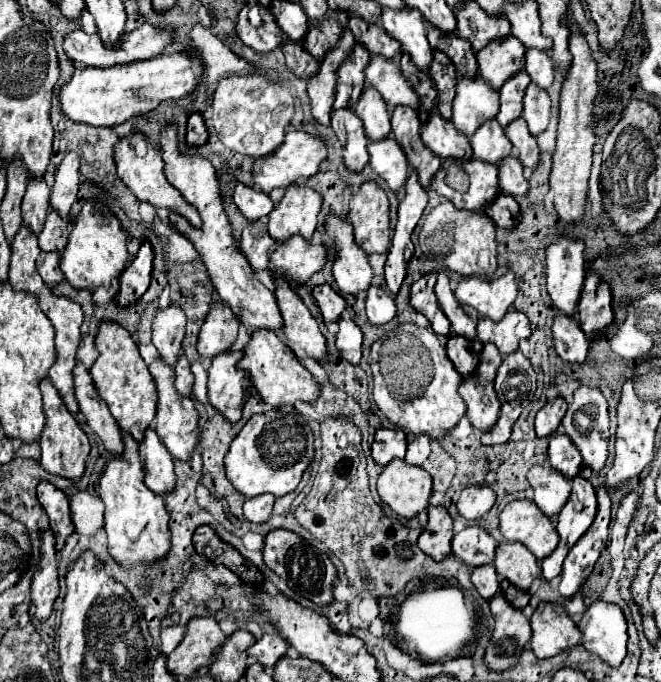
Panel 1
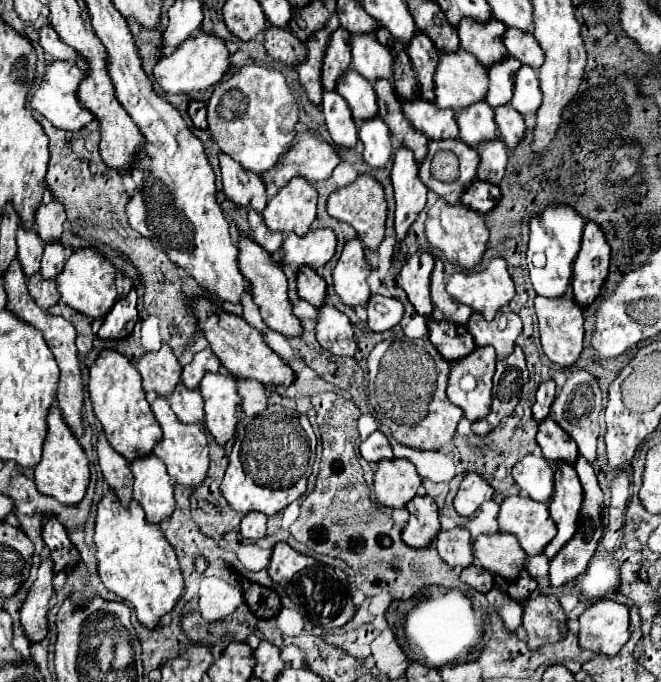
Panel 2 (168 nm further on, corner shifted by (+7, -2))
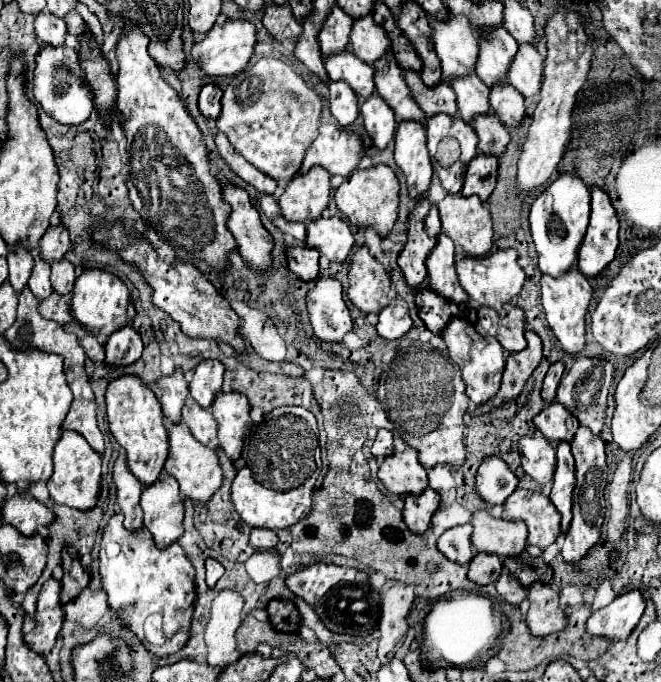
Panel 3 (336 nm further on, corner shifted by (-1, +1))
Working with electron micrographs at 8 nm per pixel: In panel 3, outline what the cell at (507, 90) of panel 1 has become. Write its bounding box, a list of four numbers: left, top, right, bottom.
[476,26,518,86]

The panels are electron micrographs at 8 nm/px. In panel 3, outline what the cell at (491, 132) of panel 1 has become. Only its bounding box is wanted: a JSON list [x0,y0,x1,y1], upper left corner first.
[450,74,490,122]

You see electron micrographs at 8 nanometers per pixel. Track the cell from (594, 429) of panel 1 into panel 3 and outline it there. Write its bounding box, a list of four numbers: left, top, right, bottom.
[556,356,614,434]

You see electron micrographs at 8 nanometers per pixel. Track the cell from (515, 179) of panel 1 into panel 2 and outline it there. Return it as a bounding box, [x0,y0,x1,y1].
[478,139,508,185]

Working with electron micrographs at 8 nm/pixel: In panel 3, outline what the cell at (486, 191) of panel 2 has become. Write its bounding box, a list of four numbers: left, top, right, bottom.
[462,154,498,202]

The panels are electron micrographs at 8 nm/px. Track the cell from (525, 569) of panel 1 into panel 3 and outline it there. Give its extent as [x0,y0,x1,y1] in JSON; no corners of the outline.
[472,510,526,556]

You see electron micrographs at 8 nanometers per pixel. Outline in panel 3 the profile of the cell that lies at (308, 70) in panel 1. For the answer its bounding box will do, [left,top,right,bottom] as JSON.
[262,2,300,42]

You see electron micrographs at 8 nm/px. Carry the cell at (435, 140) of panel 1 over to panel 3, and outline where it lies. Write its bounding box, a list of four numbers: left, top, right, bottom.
[404,72,456,118]

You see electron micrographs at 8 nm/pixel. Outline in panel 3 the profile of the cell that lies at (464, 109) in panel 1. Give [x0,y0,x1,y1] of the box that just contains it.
[428,14,478,78]

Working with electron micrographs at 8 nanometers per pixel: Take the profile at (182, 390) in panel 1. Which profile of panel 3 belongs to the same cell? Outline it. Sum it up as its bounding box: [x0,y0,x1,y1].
[182,396,218,444]

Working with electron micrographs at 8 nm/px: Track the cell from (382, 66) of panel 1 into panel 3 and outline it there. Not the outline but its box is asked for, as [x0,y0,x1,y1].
[350,16,390,64]

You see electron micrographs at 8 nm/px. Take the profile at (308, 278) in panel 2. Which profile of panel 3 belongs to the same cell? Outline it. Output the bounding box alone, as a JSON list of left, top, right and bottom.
[286,246,318,282]

